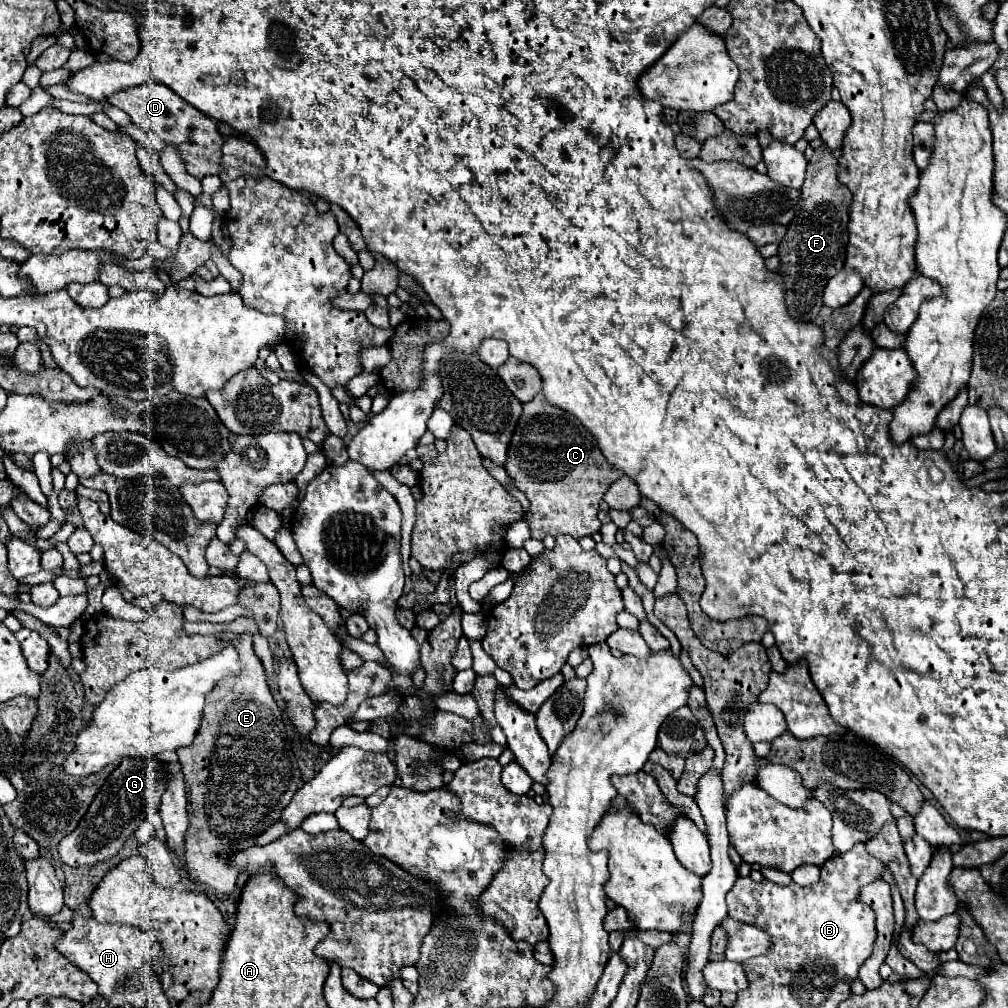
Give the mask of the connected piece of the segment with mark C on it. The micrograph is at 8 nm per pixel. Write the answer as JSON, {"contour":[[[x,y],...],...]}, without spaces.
{"contour":[[[543,393],[523,403],[523,413],[517,421],[515,435],[511,437],[505,471],[513,485],[529,499],[529,509],[523,521],[531,529],[531,537],[543,539],[545,535],[571,535],[575,539],[599,531],[597,519],[599,503],[609,485],[623,477],[623,471],[607,463],[597,447],[595,437],[581,425],[581,421],[551,405]]]}

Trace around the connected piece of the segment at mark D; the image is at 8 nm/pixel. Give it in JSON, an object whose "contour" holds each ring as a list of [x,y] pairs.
{"contour":[[[143,83],[139,87],[129,87],[123,91],[117,91],[115,95],[107,97],[107,101],[121,111],[125,111],[137,127],[141,127],[147,133],[153,133],[161,137],[167,145],[173,145],[179,149],[179,157],[183,159],[187,173],[195,179],[203,179],[207,175],[219,175],[221,171],[221,147],[223,137],[217,131],[217,125],[213,119],[203,115],[199,109],[187,105],[175,91],[161,83]]]}

